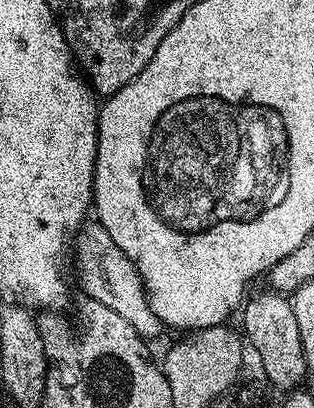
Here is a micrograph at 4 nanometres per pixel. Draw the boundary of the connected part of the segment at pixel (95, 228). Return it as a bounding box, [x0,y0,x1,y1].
[72,219,164,341]

